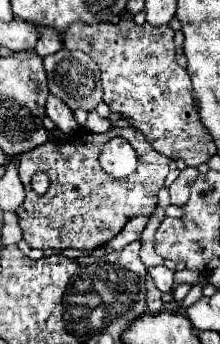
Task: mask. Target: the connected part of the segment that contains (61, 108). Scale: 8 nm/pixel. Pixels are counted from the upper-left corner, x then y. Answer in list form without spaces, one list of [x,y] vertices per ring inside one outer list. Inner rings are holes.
[[[50,95],[46,101],[46,115],[54,121],[56,129],[60,129],[62,133],[66,133],[66,135],[76,133],[78,123],[74,121],[70,107],[66,103],[62,103],[60,99],[56,99],[54,95]]]

